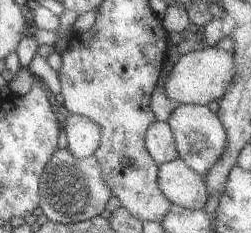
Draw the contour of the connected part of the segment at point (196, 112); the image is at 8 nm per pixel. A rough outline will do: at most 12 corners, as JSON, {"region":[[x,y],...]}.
{"region":[[184,104],[170,126],[180,160],[202,176],[228,148],[222,118]]}

